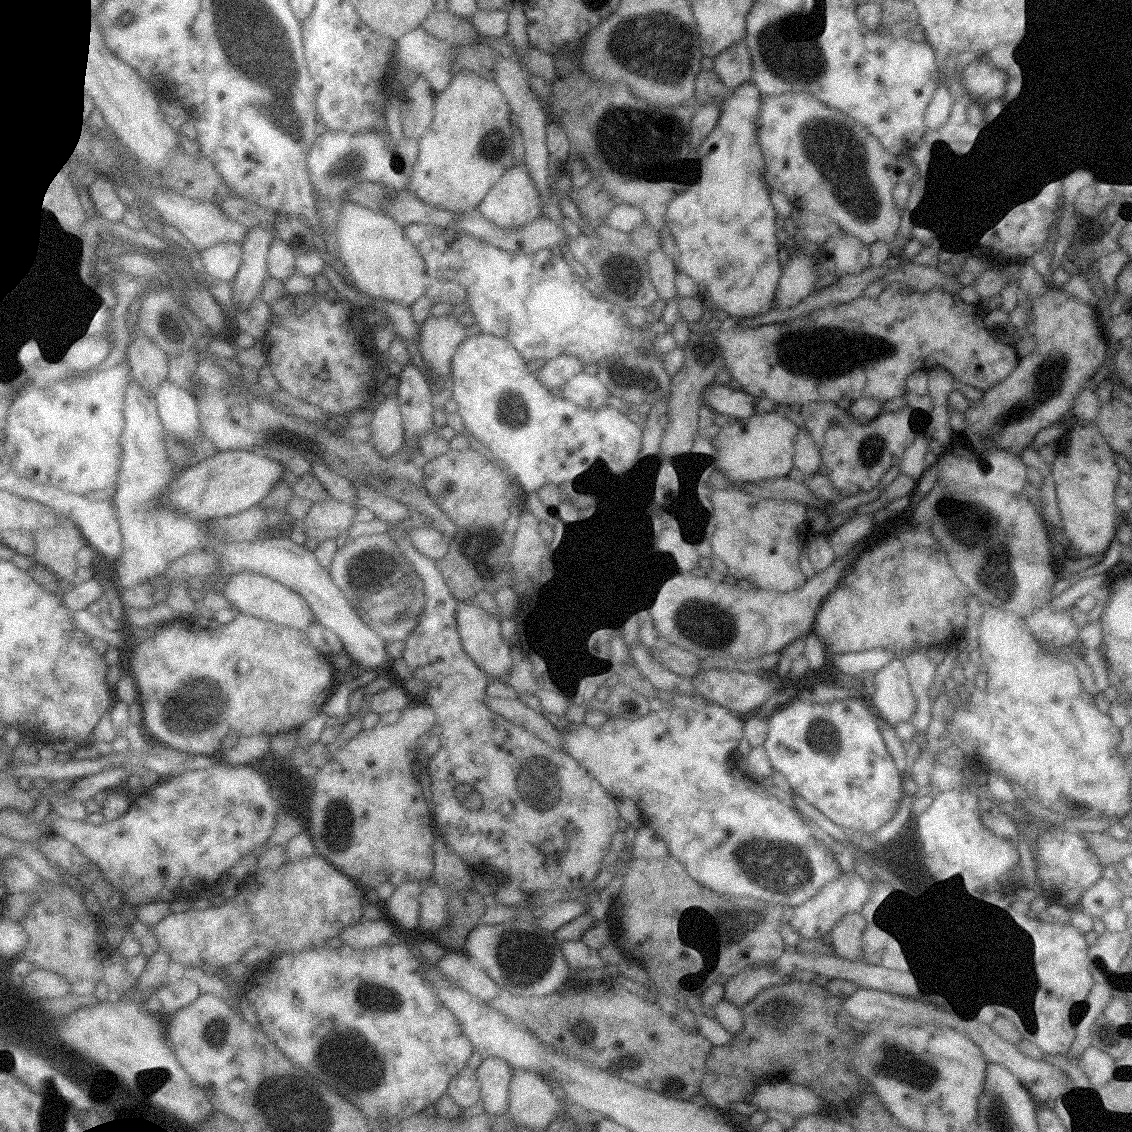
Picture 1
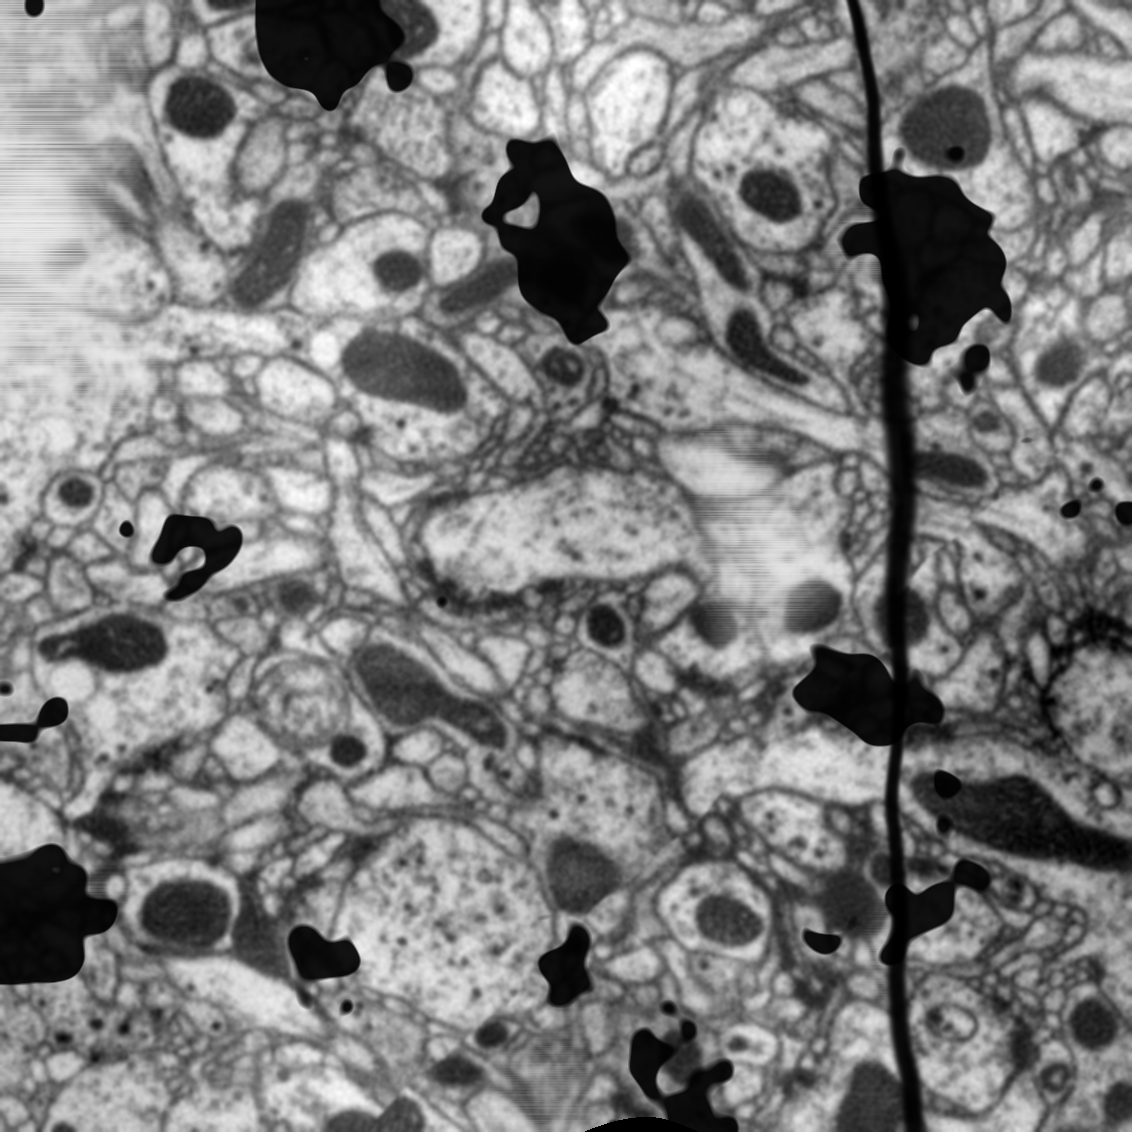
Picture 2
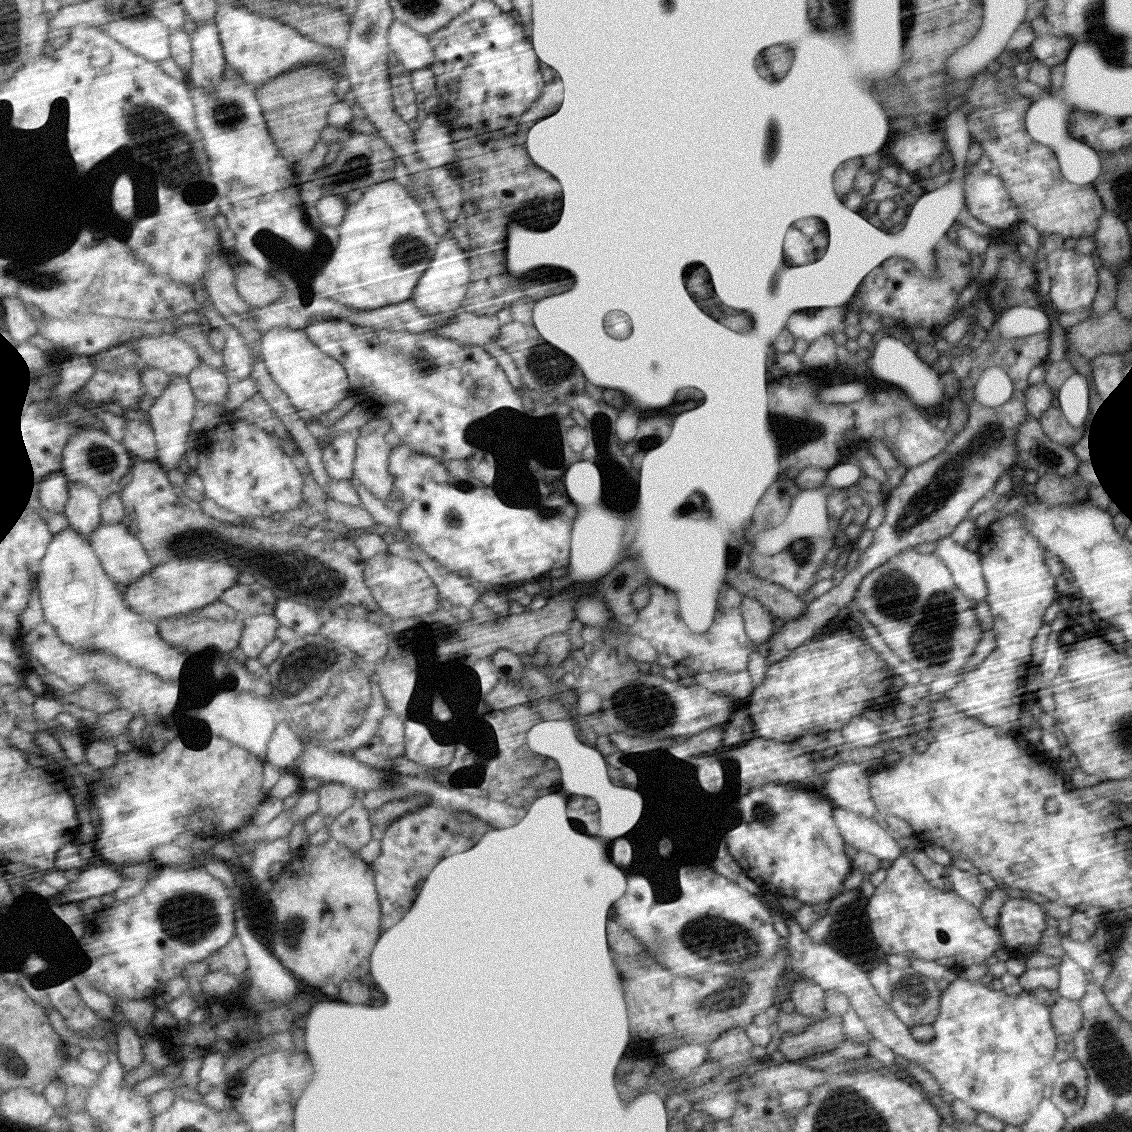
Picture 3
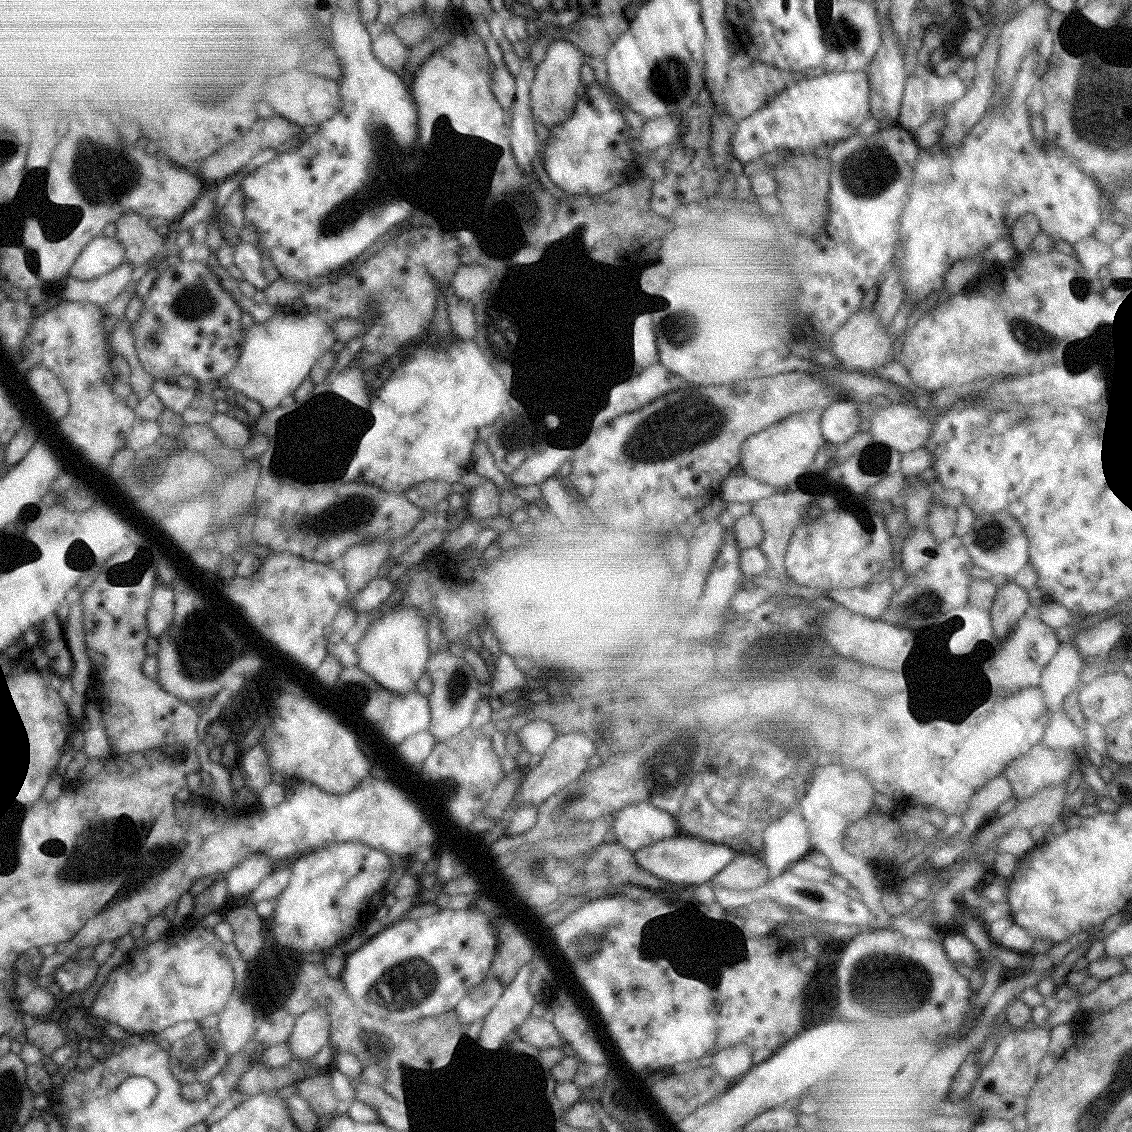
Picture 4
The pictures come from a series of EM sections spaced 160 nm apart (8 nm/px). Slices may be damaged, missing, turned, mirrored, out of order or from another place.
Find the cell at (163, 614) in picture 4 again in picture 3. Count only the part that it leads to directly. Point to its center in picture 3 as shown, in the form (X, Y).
(966, 566)

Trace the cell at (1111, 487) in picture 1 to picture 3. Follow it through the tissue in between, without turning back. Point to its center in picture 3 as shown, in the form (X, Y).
(1021, 587)

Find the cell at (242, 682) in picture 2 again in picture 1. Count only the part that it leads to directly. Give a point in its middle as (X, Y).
(329, 520)

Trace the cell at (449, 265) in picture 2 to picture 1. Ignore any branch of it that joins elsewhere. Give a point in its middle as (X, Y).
(515, 201)

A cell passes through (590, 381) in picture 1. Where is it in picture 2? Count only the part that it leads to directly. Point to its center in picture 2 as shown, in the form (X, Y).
(389, 489)

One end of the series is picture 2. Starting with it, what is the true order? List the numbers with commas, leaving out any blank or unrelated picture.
2, 4, 3, 1

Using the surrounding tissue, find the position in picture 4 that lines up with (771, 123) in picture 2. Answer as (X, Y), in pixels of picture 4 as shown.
(322, 155)

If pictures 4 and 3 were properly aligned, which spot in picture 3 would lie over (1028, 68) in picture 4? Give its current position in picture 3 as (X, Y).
(58, 2)

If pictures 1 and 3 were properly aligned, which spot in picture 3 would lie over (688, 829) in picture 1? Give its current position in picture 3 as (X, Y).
(646, 917)

